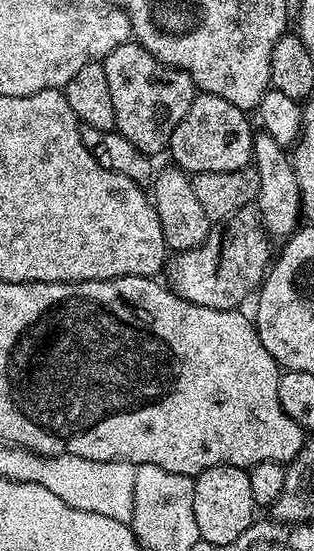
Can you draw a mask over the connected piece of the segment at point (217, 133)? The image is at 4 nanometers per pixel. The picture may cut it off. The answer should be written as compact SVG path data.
M199 92L188 115L180 119L172 131L168 153L174 156L173 164L193 175L204 171L238 171L251 164L254 155L255 130L250 129L247 110L220 99L220 95Z

